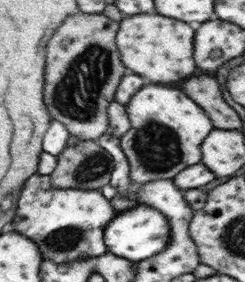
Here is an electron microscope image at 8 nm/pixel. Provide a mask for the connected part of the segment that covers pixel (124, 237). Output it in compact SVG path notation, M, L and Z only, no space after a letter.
M138 204L134 208L126 209L122 215L114 217L105 228L105 244L109 246L109 253L117 257L124 257L132 263L150 260L171 243L171 225L162 212L149 205Z

